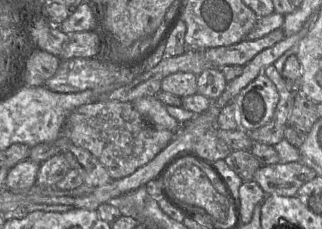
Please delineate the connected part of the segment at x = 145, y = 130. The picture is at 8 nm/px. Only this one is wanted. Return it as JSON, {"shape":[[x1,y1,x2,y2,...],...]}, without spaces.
{"shape":[[97,101,76,108,68,116,68,138,92,153,113,180,122,179,151,161,173,139,174,132,154,127,131,102]]}

